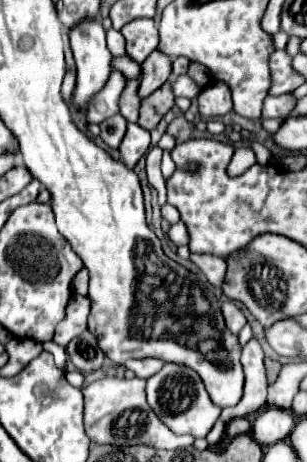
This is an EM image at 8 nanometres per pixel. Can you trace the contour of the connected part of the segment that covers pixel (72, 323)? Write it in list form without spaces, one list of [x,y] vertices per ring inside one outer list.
[[[73,295],[67,305],[65,319],[57,325],[53,341],[61,347],[67,347],[69,341],[73,341],[81,331],[87,329],[87,317],[89,317],[89,297]]]

